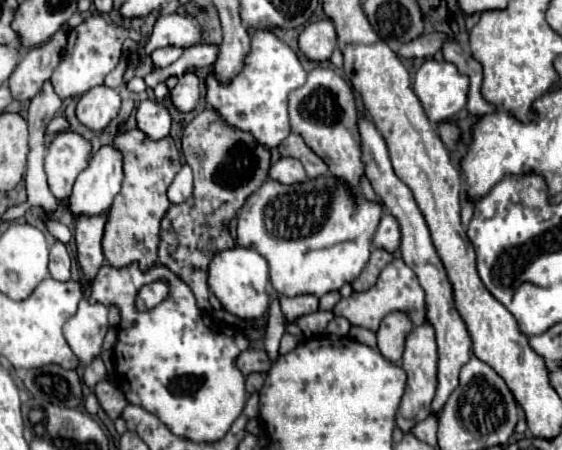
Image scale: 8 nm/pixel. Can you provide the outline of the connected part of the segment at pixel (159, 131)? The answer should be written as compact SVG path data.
M147 99L137 109L137 129L143 131L151 141L159 141L169 135L171 115L163 103Z

